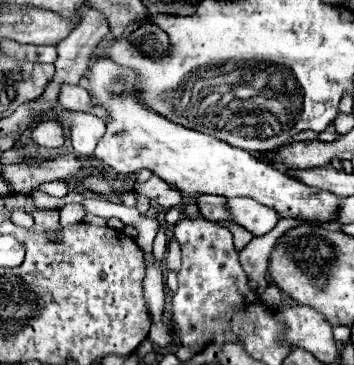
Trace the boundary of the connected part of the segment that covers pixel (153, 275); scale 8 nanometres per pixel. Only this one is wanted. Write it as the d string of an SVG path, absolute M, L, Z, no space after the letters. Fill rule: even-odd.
M154 258L150 260L150 266L146 270L144 298L146 298L152 322L158 322L162 318L162 308L164 308L164 272L154 262Z

